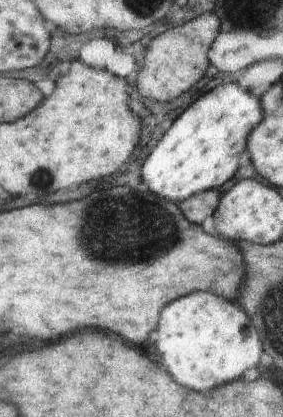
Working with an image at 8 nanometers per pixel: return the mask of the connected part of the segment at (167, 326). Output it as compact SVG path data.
M190 293L160 311L158 351L164 365L184 387L206 391L238 379L262 357L262 343L248 315L212 293Z

